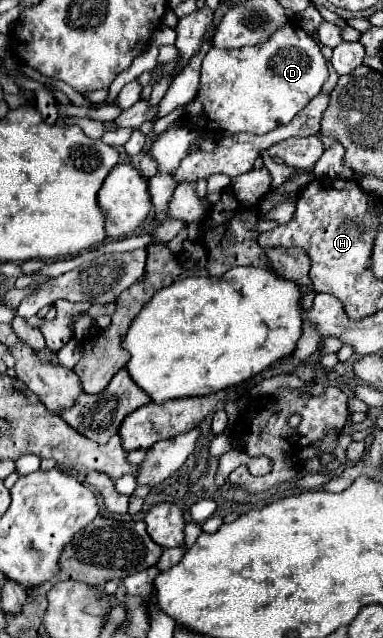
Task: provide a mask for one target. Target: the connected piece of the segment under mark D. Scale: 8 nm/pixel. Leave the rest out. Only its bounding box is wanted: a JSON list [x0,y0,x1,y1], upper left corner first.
[185,23,327,133]

